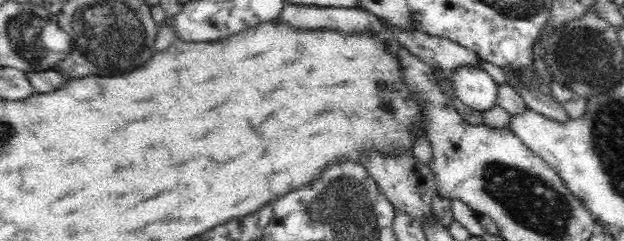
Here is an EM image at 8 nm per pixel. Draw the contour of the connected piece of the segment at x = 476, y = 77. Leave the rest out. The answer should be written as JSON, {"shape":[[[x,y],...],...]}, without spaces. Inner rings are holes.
{"shape":[[[481,68],[455,69],[451,78],[455,96],[461,104],[478,112],[496,105],[498,84]]]}

